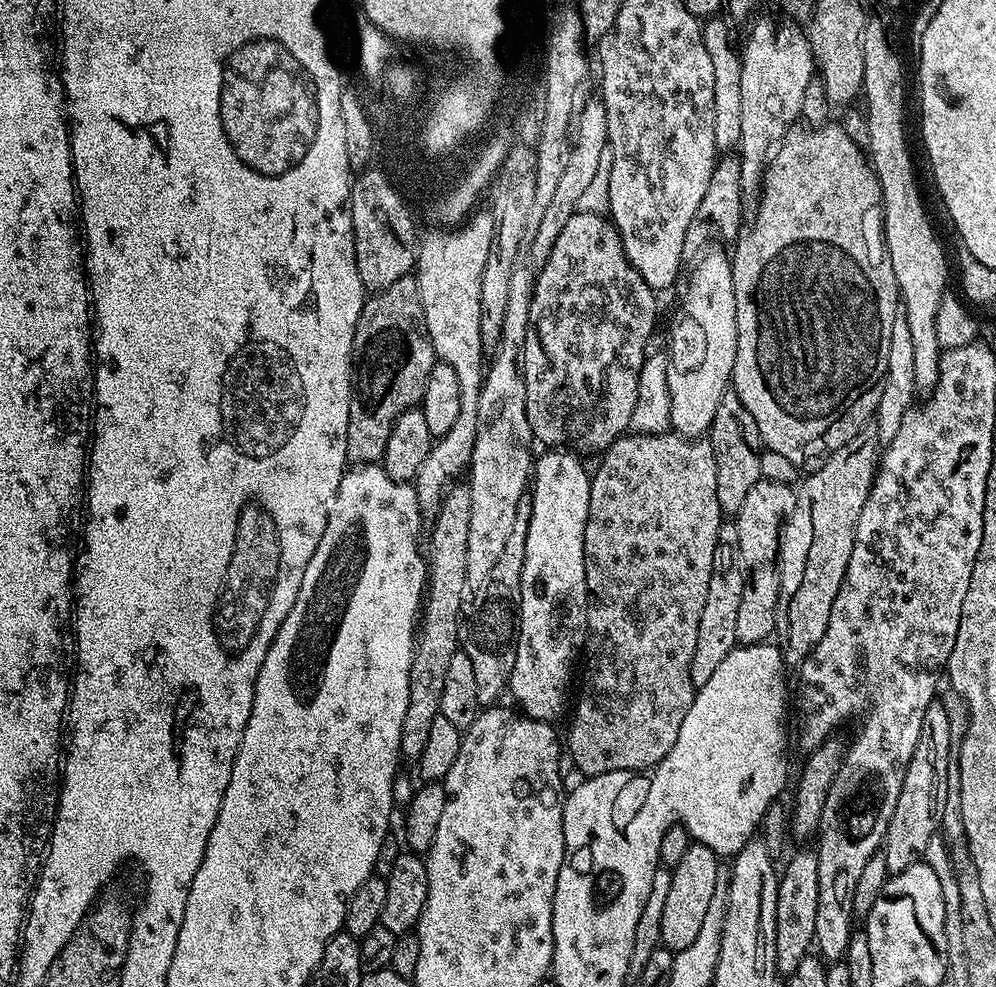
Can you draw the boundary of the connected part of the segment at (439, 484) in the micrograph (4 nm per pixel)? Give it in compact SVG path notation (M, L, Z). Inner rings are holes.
M473 211L459 227L434 230L438 232L428 232L425 236L423 233L416 254L414 275L418 282L418 294L422 298L422 314L428 337L432 343L432 349L436 352L437 361L454 369L454 375L458 377L458 391L462 394L458 397L460 405L458 419L455 420L454 426L450 426L448 433L433 443L430 454L422 462L422 466L418 466L414 487L420 511L428 518L435 517L441 502L444 501L444 493L467 473L468 466L472 462L474 438L478 434L478 400L486 371L486 353L482 346L482 306L480 305L482 270L486 266L486 257L490 255L490 238L494 238L494 218L491 211L480 211Z

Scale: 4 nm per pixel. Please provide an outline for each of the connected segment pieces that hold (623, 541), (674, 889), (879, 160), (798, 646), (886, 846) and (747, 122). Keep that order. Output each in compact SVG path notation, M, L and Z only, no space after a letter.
M659 432L658 434L625 434L612 443L611 448L599 457L600 465L596 472L591 473L590 479L590 510L588 511L588 521L584 531L584 565L586 566L586 586L588 587L588 635L586 643L582 649L582 664L584 660L584 681L580 684L580 697L576 700L576 709L572 712L572 725L568 728L568 740L566 736L566 752L572 755L572 760L576 763L576 768L581 773L581 777L587 778L598 774L610 774L614 770L630 770L631 772L641 772L643 768L653 768L666 754L670 754L670 746L678 738L678 730L682 730L682 718L686 718L686 710L690 710L692 697L694 695L694 685L690 678L690 662L694 658L694 646L698 642L698 618L702 618L702 606L706 606L706 590L710 590L710 570L714 570L714 550L718 544L718 530L722 523L722 513L718 506L718 470L716 469L716 459L712 453L712 442L708 438L689 438L687 436L677 436L675 432Z
M692 842L682 855L682 860L672 868L670 890L666 893L666 906L662 909L662 926L660 927L660 943L669 948L673 954L686 950L702 927L706 914L713 911L712 899L716 896L716 883L720 880L720 864L716 852L705 844Z
M869 19L864 26L862 66L862 100L868 103L866 115L870 126L866 155L876 172L884 199L884 245L894 266L894 278L900 287L900 304L906 314L906 326L910 326L910 338L914 341L914 382L917 389L928 390L938 378L942 350L938 346L938 330L934 330L934 322L938 318L938 306L946 295L947 288L944 287L948 284L949 257L945 245L944 248L940 245L928 221L928 212L916 185L916 168L908 149L908 128L904 125L904 68L900 65L899 54L884 37L883 26L876 20Z
M865 430L859 432L846 446L834 450L834 454L826 458L822 467L807 473L803 477L804 485L802 485L803 480L799 485L796 494L796 509L794 514L790 514L784 521L784 531L780 534L780 559L778 561L780 593L774 636L778 641L780 653L784 655L785 665L803 664L804 659L814 650L814 646L822 642L822 634L826 634L826 622L830 622L830 606L834 606L834 598L838 598L838 590L844 581L850 554L854 550L858 514L862 514L862 506L866 506L866 498L872 489L872 481L876 478L877 467L876 433Z
M934 702L922 718L922 734L918 746L914 746L914 758L908 763L906 778L902 782L902 794L898 796L898 806L894 806L894 818L886 830L882 851L886 858L886 870L895 874L906 870L906 866L921 863L930 838L934 838L942 828L944 809L949 807L948 767L954 764L954 740L952 744L952 716L949 709Z
M785 23L785 28L775 32L768 24L756 24L748 36L744 48L739 49L742 66L742 130L738 155L740 157L740 185L745 198L755 197L764 182L764 165L770 159L775 145L784 138L784 133L797 123L802 106L802 94L806 94L806 86L814 79L814 61L812 49L808 46L805 29L799 23Z

